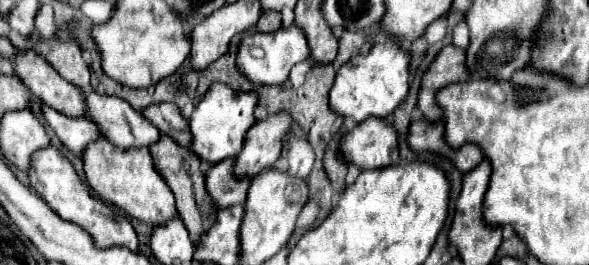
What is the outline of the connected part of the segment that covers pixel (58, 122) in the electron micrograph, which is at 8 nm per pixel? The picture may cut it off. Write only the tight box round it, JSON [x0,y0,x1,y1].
[40,104,100,156]

